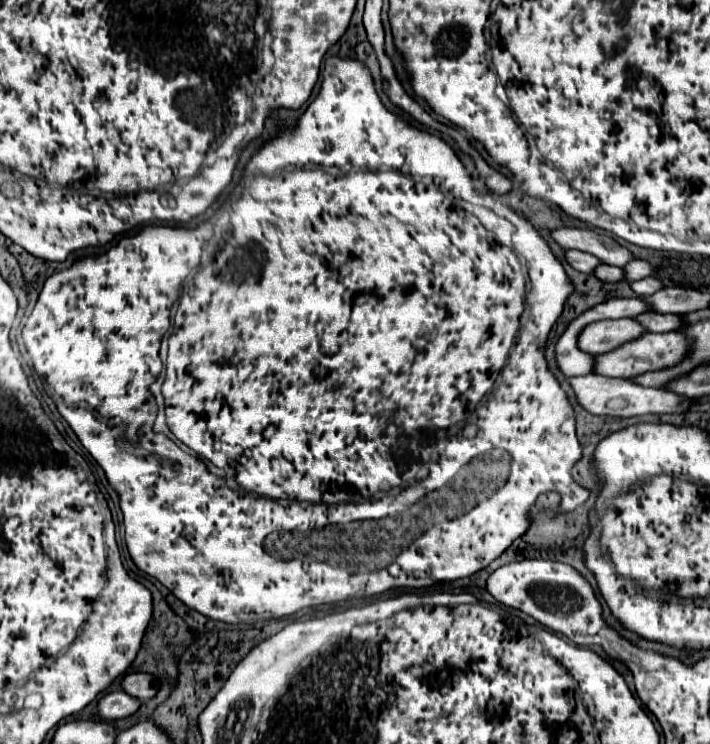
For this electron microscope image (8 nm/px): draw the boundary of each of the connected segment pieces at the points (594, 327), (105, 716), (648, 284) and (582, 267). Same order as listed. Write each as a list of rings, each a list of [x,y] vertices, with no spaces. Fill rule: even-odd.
[[[632,318],[624,320],[600,320],[588,324],[578,336],[578,348],[588,354],[602,354],[614,350],[616,346],[630,342],[646,332],[638,322]]]
[[[122,690],[116,692],[108,692],[98,700],[98,716],[106,722],[112,720],[120,720],[126,718],[130,714],[134,714],[138,710],[140,702],[128,694],[124,694]]]
[[[650,276],[650,278],[642,278],[642,280],[632,282],[630,288],[632,288],[638,296],[644,296],[644,294],[654,294],[656,290],[660,290],[662,284],[660,284],[660,280],[656,280],[656,278]]]
[[[566,250],[564,256],[566,256],[568,266],[572,266],[572,268],[578,270],[578,272],[586,272],[586,274],[592,274],[594,266],[600,264],[598,258],[590,256],[590,254],[586,254],[586,252],[580,252],[580,250]]]

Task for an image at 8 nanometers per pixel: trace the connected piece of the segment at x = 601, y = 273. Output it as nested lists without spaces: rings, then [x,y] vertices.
[[[602,264],[602,266],[596,266],[594,276],[598,280],[602,280],[602,282],[618,282],[618,280],[622,280],[622,268],[614,268],[614,266]]]

